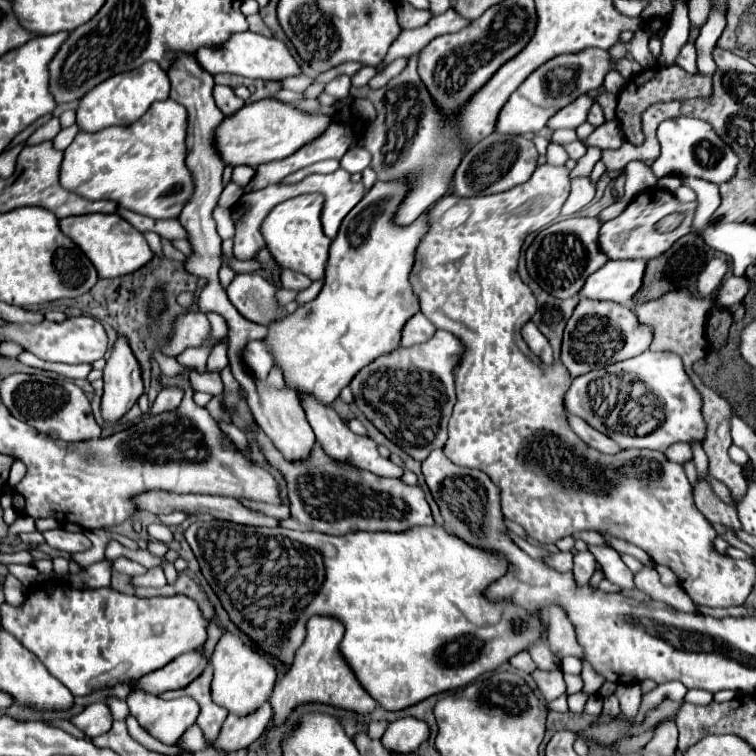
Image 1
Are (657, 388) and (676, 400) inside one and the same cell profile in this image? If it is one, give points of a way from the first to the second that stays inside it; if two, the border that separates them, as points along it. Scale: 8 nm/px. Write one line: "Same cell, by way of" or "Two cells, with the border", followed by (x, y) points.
Same cell, by way of (675, 401)

